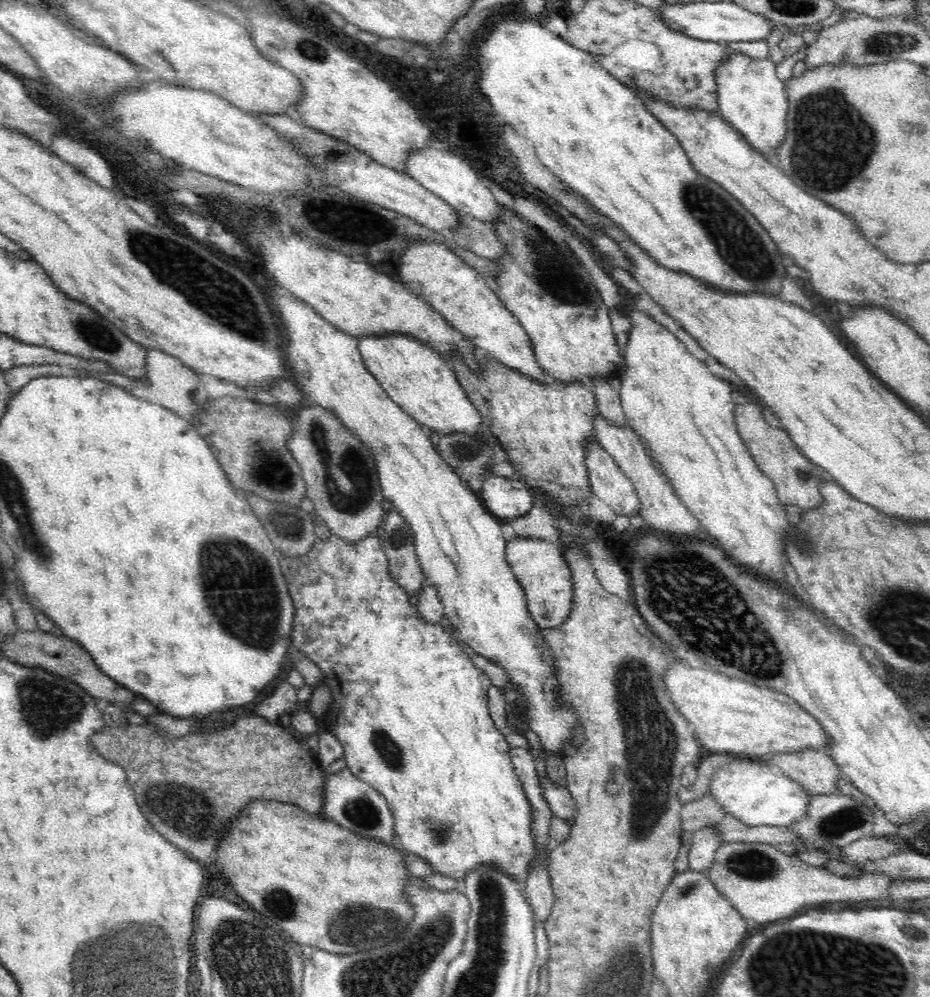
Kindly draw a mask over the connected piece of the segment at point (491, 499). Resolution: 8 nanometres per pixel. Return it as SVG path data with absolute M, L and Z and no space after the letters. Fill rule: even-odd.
M488 474L479 497L487 510L498 518L513 519L528 514L534 492L518 477Z

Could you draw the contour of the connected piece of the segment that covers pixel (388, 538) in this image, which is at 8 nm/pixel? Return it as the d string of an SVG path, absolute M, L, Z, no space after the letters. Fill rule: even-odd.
M396 511L386 514L379 534L394 582L410 596L420 594L425 577L415 552L414 535L402 515Z

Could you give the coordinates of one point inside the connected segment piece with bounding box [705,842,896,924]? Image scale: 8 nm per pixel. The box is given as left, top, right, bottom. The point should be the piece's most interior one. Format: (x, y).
(763, 883)

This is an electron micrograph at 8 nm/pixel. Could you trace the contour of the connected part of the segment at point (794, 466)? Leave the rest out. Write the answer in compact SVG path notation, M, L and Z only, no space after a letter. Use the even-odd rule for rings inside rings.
M751 398L748 403L735 404L735 425L758 468L774 483L783 505L791 504L805 510L822 504L821 482L836 483L832 475L806 458L784 429L770 427L762 415L760 403Z

